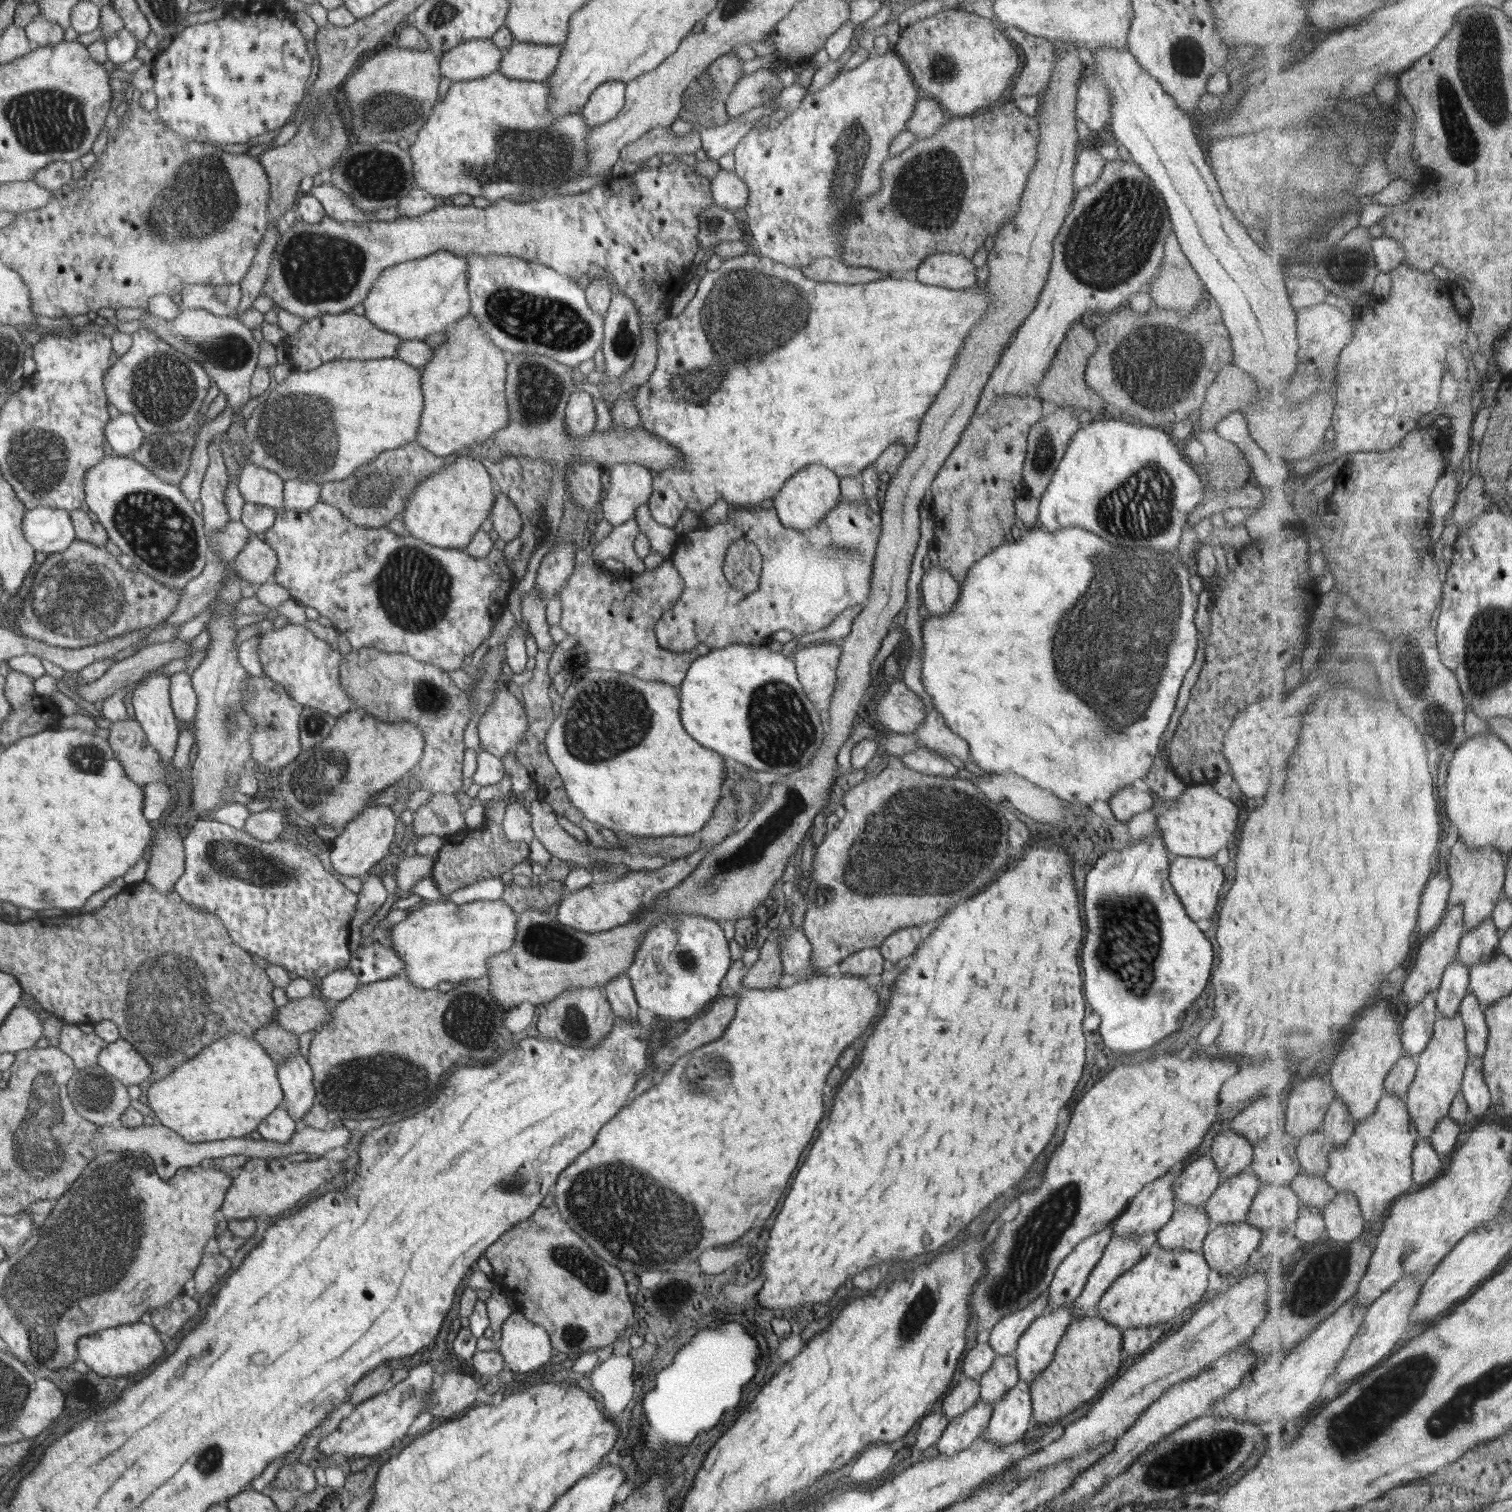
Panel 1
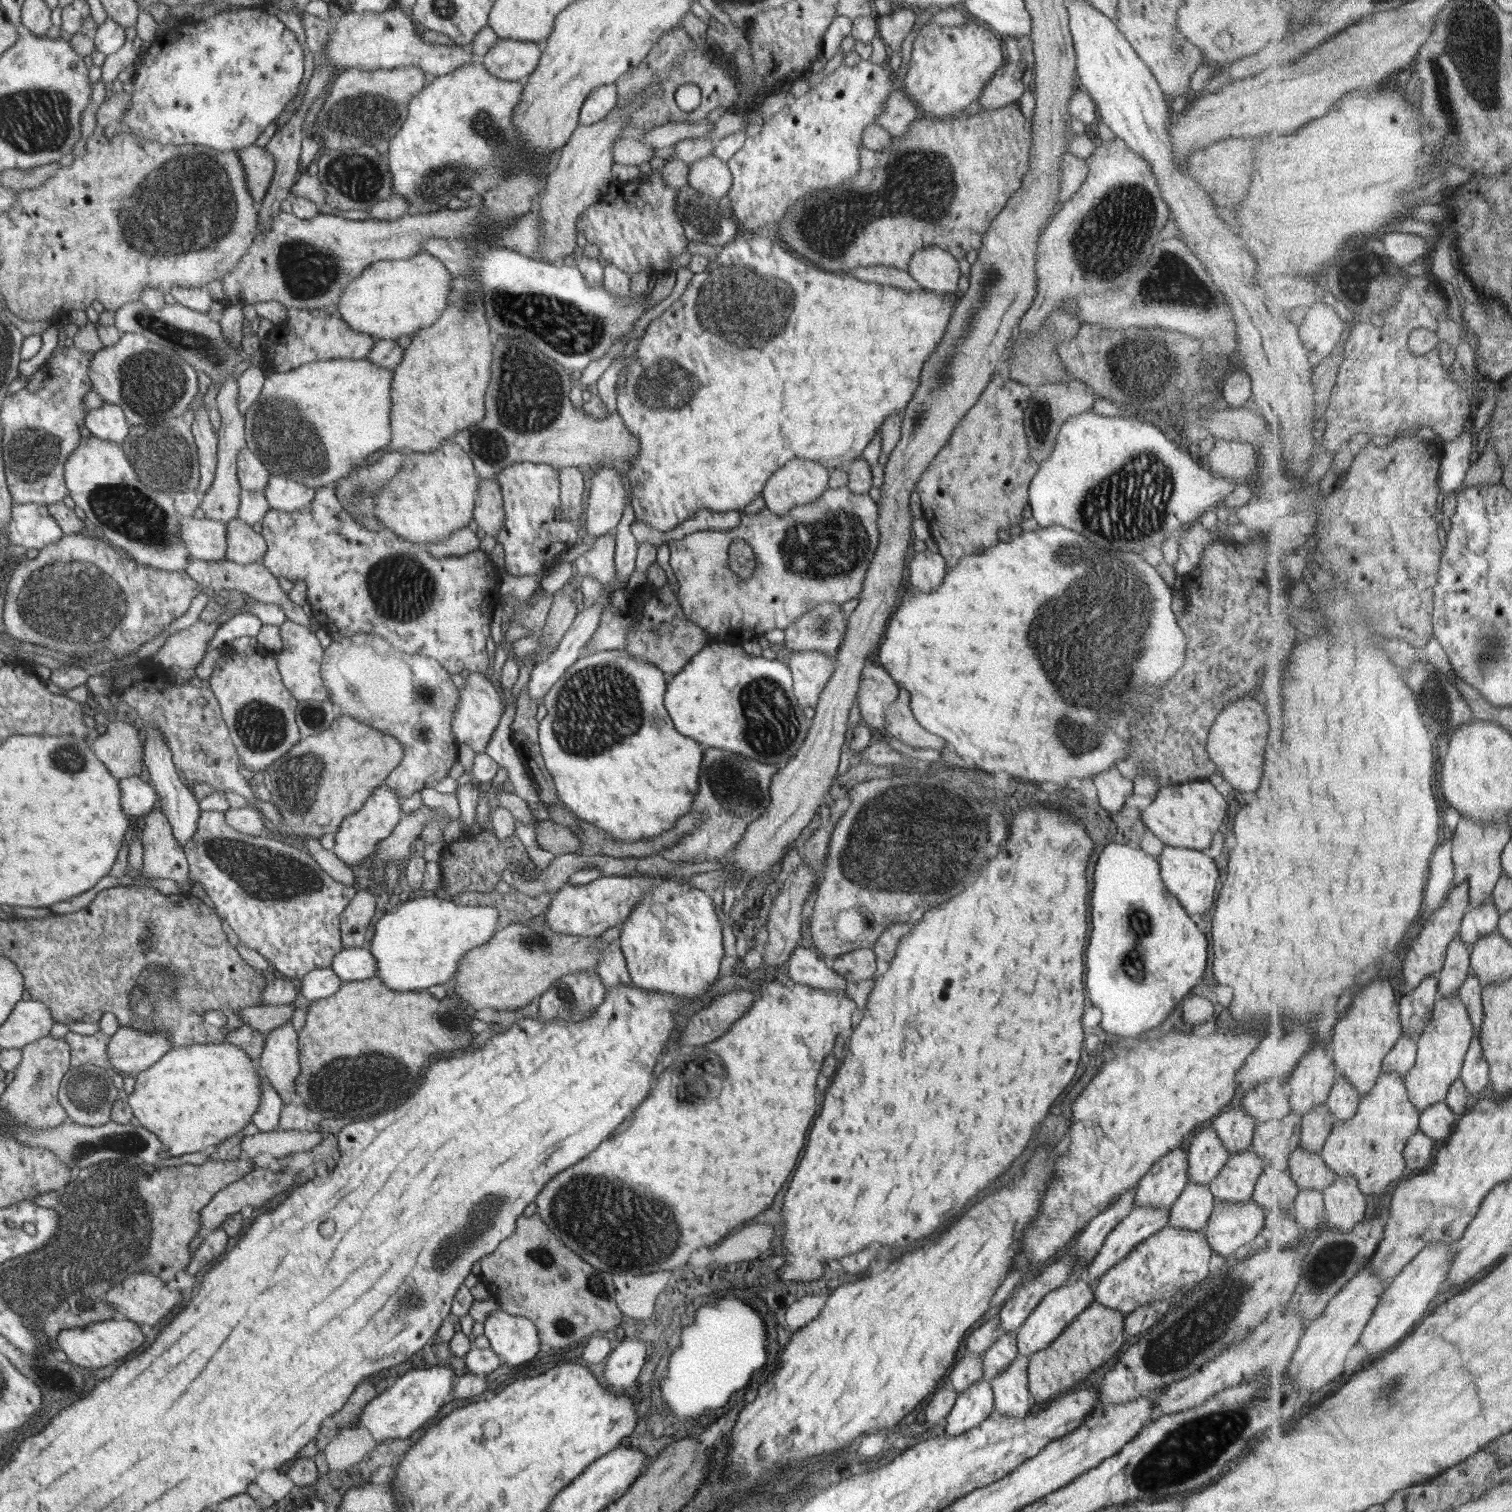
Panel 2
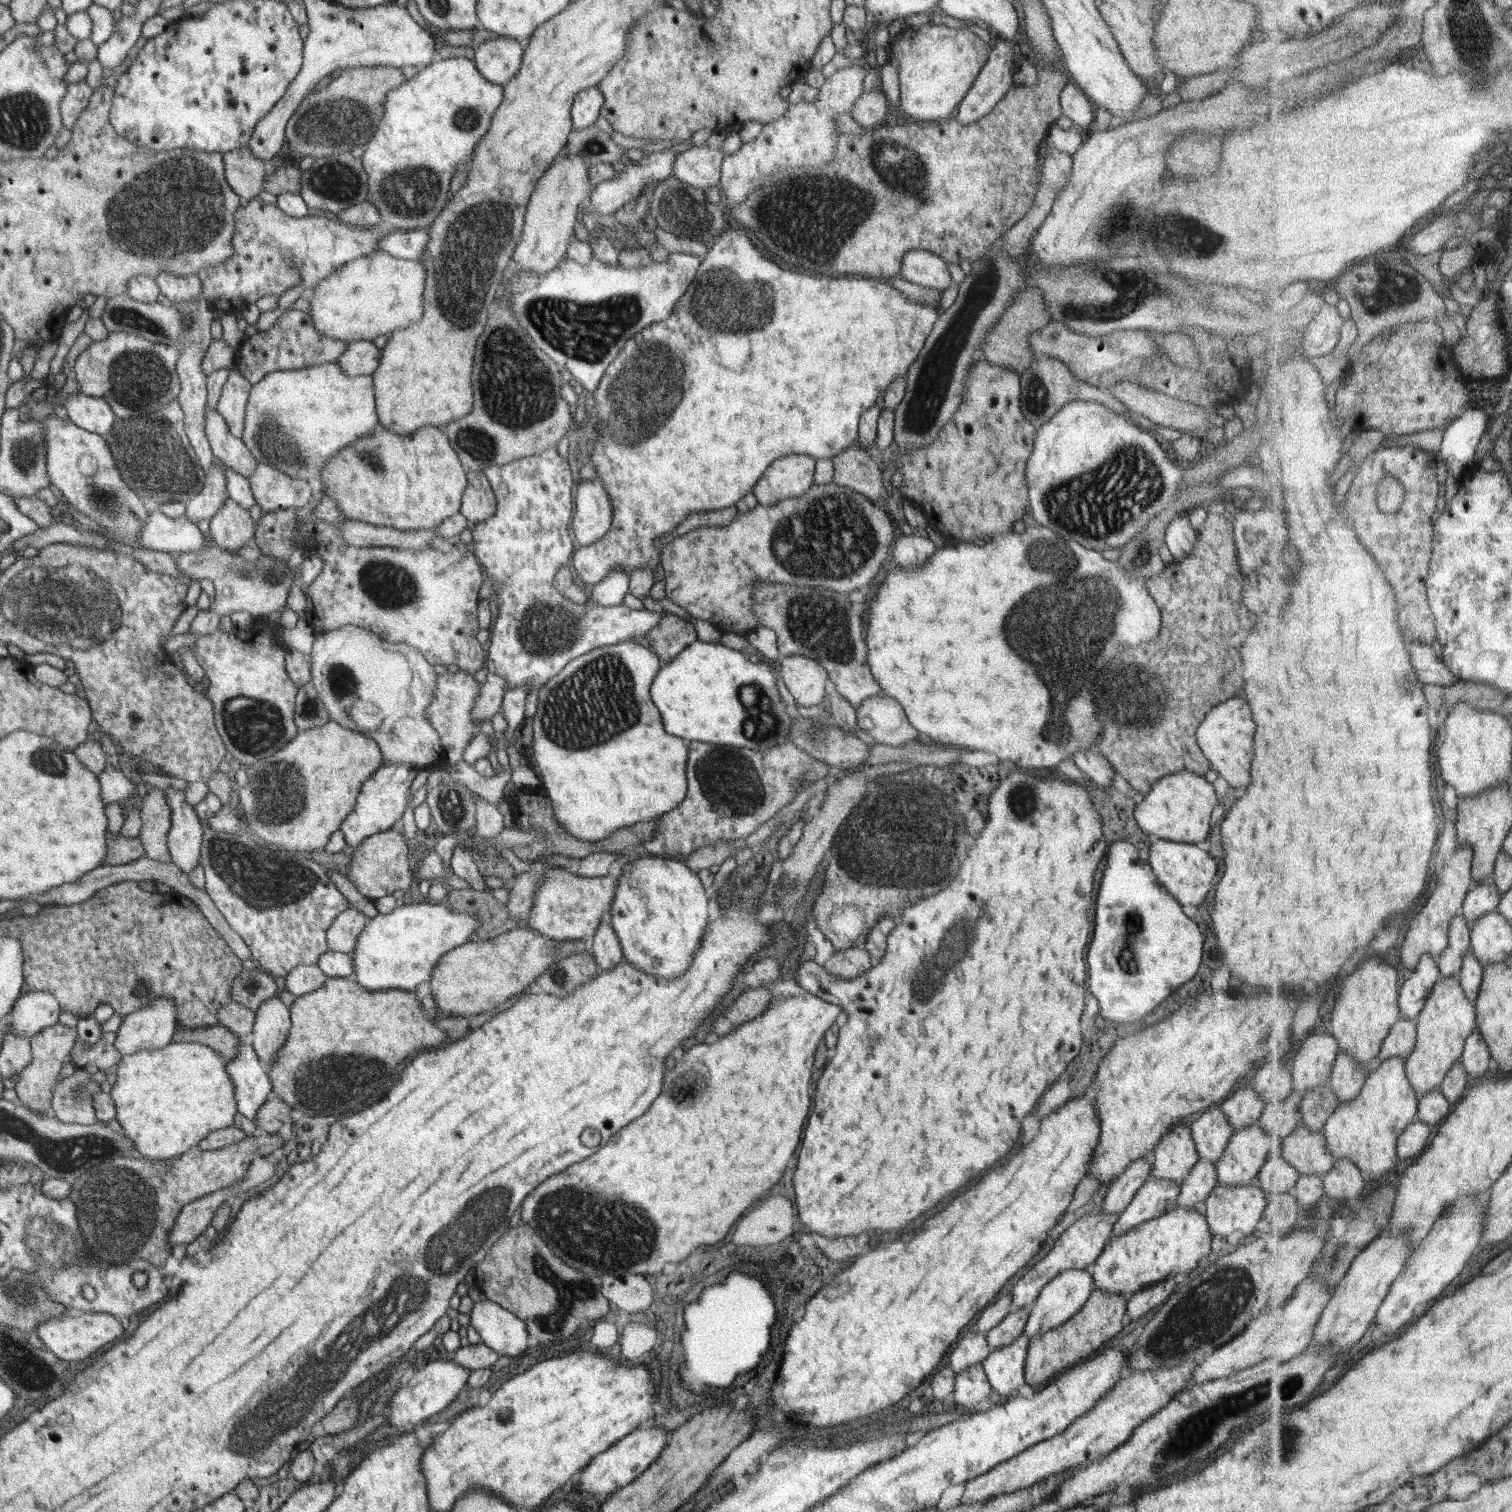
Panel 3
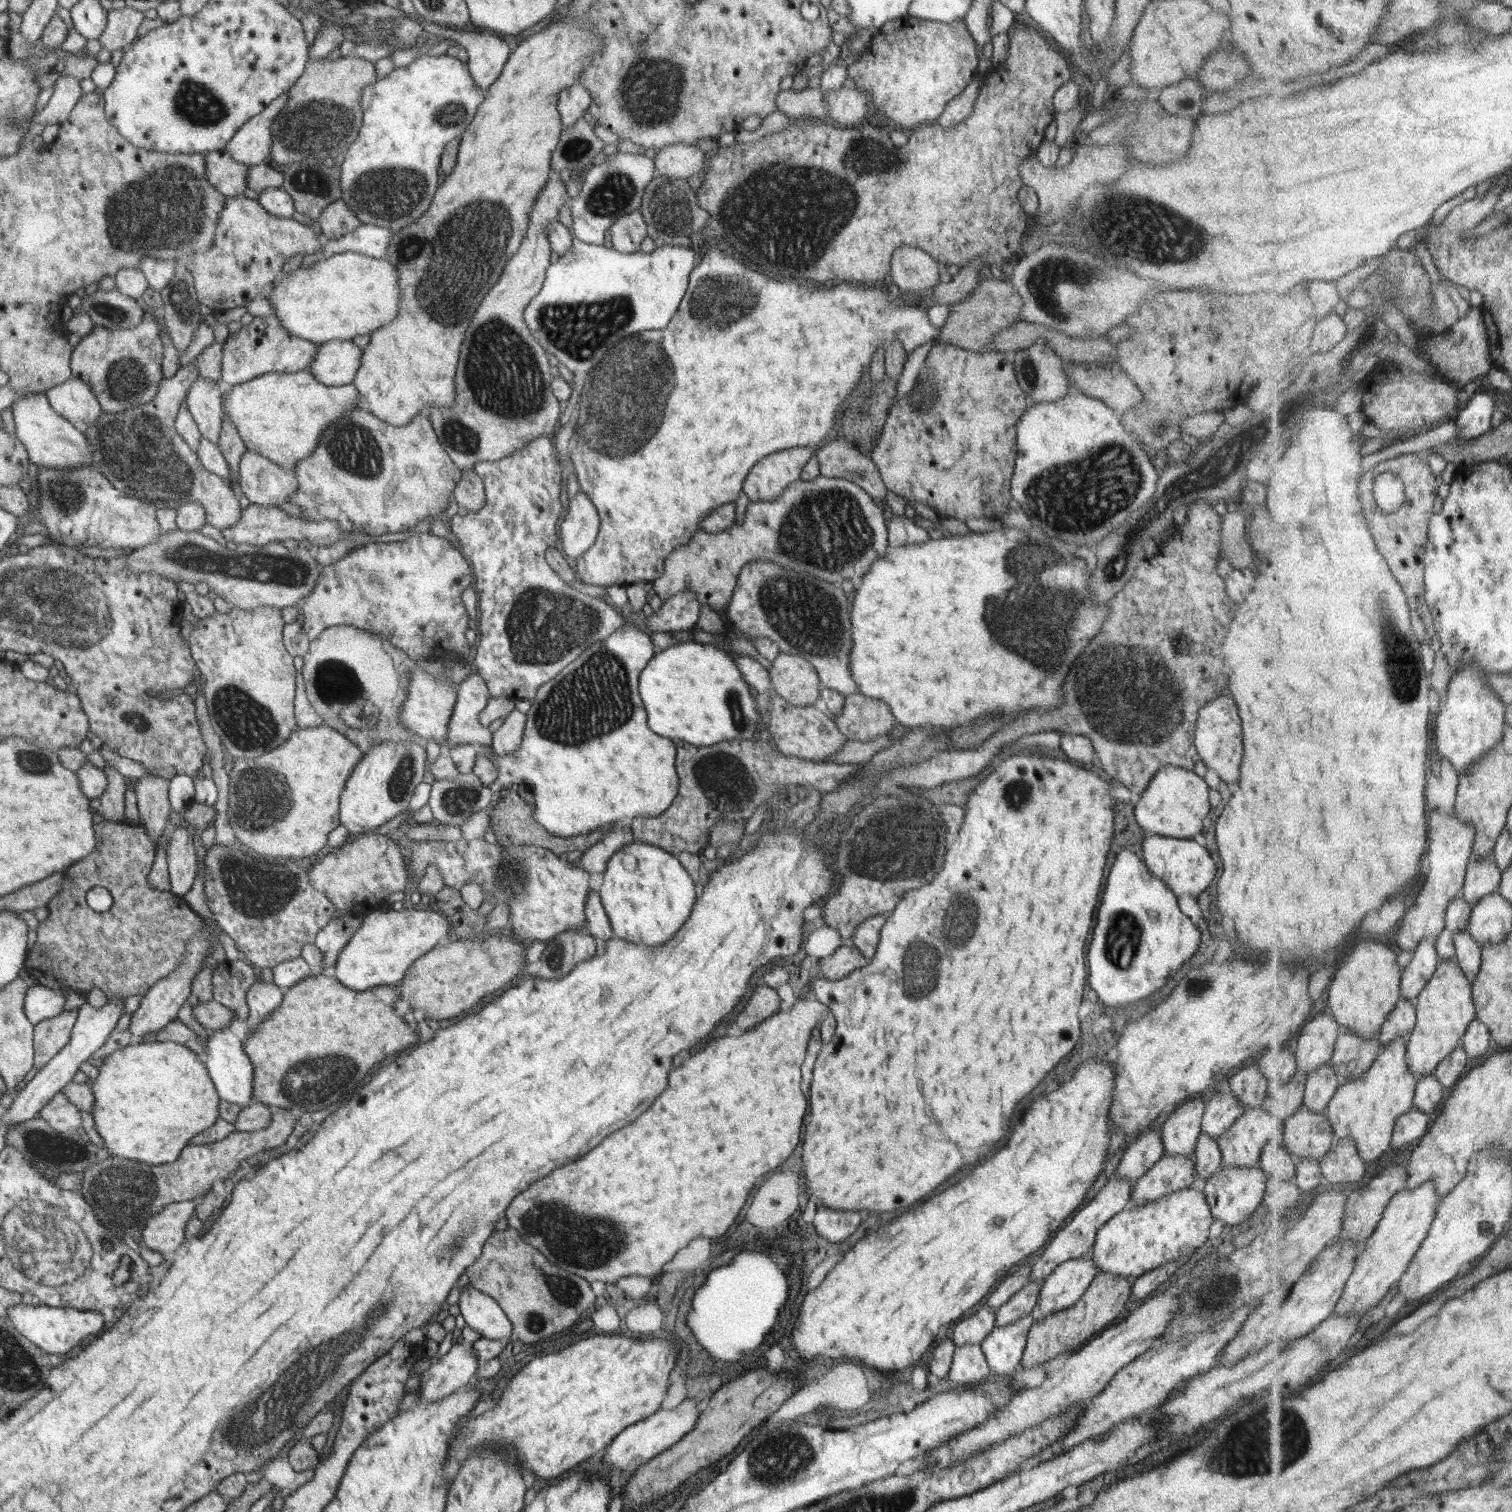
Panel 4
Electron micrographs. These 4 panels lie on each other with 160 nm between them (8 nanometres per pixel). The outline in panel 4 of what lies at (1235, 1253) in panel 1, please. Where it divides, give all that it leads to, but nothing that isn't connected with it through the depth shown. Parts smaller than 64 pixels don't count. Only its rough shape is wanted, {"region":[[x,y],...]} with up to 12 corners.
{"region":[[1225,1166],[1201,1188],[1213,1218],[1238,1229],[1262,1211],[1259,1166]]}

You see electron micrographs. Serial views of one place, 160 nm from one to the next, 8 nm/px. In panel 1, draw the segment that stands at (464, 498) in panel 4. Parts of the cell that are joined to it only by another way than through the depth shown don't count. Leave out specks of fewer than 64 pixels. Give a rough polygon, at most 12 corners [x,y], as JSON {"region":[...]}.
{"region":[[502,492],[488,519],[506,543],[523,529],[521,513]]}

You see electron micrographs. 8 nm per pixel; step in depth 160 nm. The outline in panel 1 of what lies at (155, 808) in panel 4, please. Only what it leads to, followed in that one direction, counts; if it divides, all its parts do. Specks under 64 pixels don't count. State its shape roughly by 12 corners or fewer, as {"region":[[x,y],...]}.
{"region":[[159,821],[145,881],[168,893],[184,874],[178,831]]}

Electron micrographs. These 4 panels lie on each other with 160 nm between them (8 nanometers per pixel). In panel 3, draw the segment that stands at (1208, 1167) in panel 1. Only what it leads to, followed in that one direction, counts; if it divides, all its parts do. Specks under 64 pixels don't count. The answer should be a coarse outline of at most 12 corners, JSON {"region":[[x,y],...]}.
{"region":[[1220,1105],[1193,1122],[1199,1159],[1214,1163],[1234,1133]]}

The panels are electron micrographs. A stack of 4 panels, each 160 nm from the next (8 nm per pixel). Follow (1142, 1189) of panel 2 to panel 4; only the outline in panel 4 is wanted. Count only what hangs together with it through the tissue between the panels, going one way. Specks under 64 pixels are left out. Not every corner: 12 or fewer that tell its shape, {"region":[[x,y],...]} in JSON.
{"region":[[1206,1098],[1170,1111],[1161,1129],[1163,1154],[1194,1157]]}

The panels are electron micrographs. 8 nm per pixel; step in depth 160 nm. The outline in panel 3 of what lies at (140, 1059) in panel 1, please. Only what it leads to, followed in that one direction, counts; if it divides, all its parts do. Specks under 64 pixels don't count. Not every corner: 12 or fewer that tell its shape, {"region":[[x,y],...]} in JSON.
{"region":[[169,996],[123,1017],[120,1054],[173,1042],[178,1011]]}

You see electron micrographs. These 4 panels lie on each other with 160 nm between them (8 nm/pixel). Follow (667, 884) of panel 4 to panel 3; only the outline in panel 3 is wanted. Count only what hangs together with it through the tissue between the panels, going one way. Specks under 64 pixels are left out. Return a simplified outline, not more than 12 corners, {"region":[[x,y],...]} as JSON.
{"region":[[672,855],[629,862],[611,925],[636,969],[676,978],[710,920]]}

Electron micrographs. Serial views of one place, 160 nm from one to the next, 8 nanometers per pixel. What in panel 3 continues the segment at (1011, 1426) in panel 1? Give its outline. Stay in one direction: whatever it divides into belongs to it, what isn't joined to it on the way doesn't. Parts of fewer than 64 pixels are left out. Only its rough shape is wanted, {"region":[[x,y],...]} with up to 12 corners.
{"region":[[1029,1338],[983,1360],[991,1388],[1011,1398],[1025,1383]]}

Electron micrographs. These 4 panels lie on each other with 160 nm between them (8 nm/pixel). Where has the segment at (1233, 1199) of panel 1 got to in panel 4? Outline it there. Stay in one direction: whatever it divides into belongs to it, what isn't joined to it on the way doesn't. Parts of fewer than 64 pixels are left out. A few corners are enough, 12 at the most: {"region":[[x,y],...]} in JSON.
{"region":[[1262,1106],[1217,1138],[1225,1166],[1252,1168],[1269,1141],[1283,1141],[1287,1119]]}

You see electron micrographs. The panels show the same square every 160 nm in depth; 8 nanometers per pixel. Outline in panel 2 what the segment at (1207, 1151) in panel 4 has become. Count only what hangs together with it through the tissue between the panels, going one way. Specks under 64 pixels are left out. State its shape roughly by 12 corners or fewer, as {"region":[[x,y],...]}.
{"region":[[1188,1182],[1167,1226],[1203,1232],[1214,1207],[1210,1186]]}

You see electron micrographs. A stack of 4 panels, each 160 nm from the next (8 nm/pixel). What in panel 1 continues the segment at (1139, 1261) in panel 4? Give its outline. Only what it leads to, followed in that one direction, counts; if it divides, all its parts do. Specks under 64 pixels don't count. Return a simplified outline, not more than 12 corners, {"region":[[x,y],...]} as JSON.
{"region":[[1152,1246],[1100,1298],[1116,1328],[1168,1322],[1203,1302],[1196,1250]]}

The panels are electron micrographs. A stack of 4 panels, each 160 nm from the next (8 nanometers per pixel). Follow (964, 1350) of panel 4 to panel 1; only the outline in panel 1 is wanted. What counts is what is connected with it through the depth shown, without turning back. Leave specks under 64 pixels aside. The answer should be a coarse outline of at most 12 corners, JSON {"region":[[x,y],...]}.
{"region":[[981,1398],[950,1420],[936,1441],[952,1456],[987,1430],[992,1404]]}

